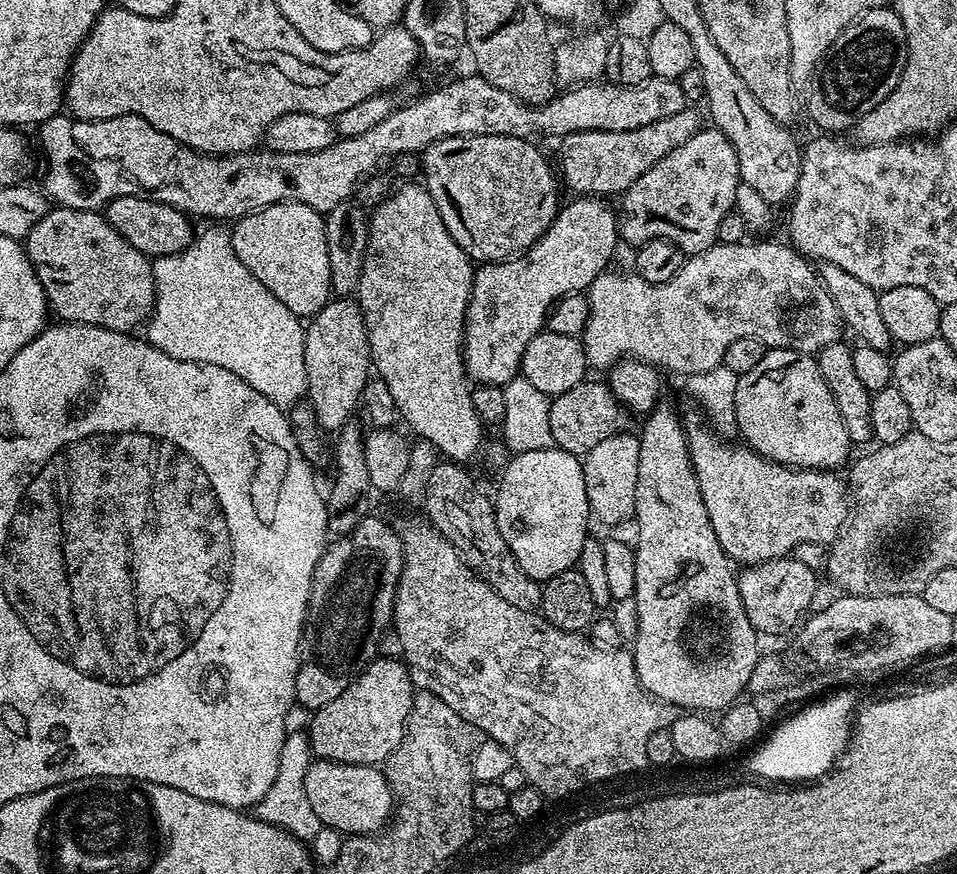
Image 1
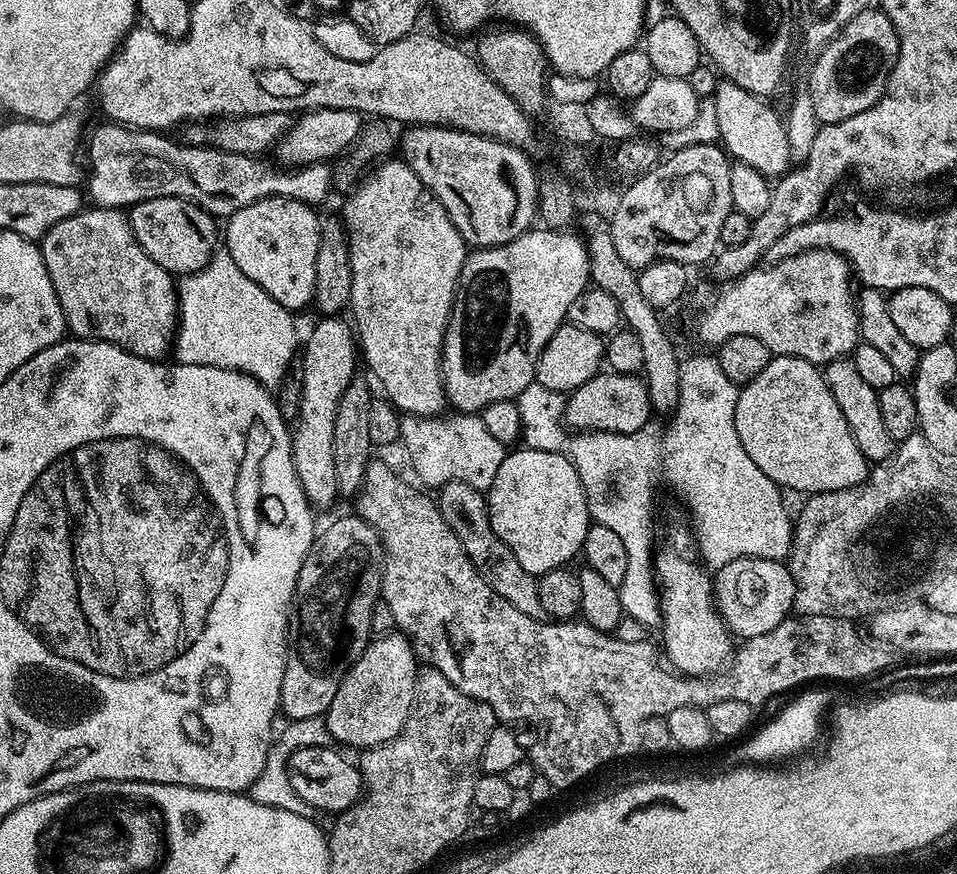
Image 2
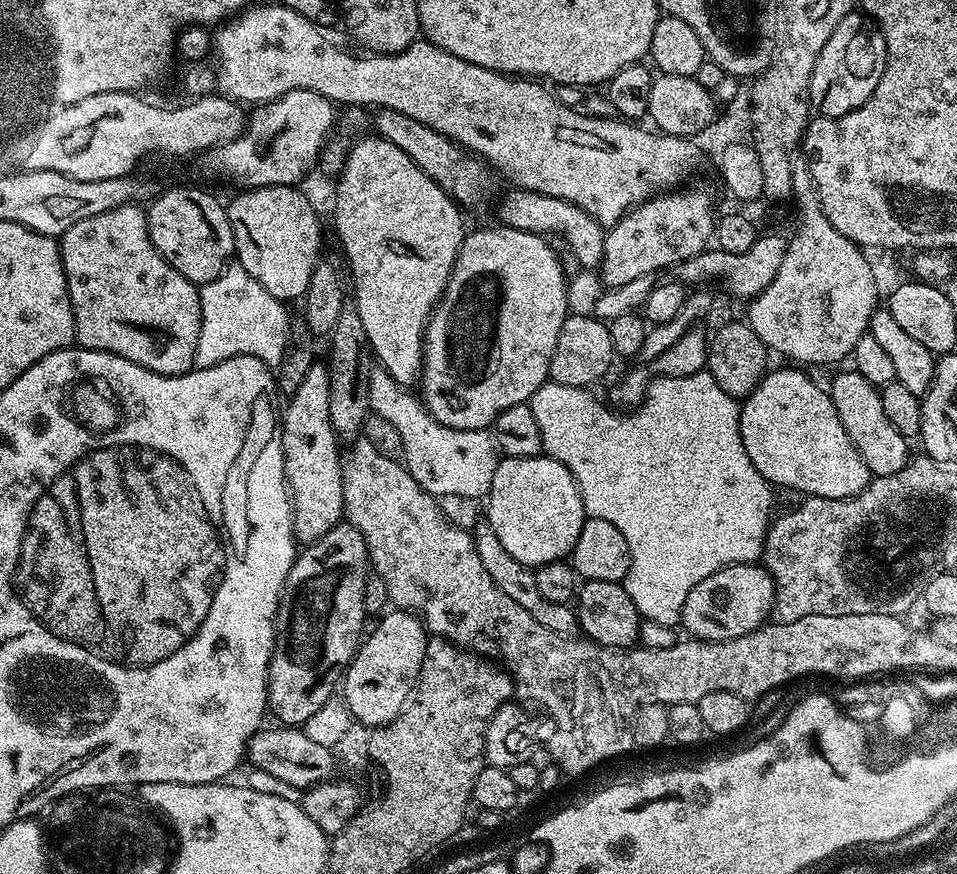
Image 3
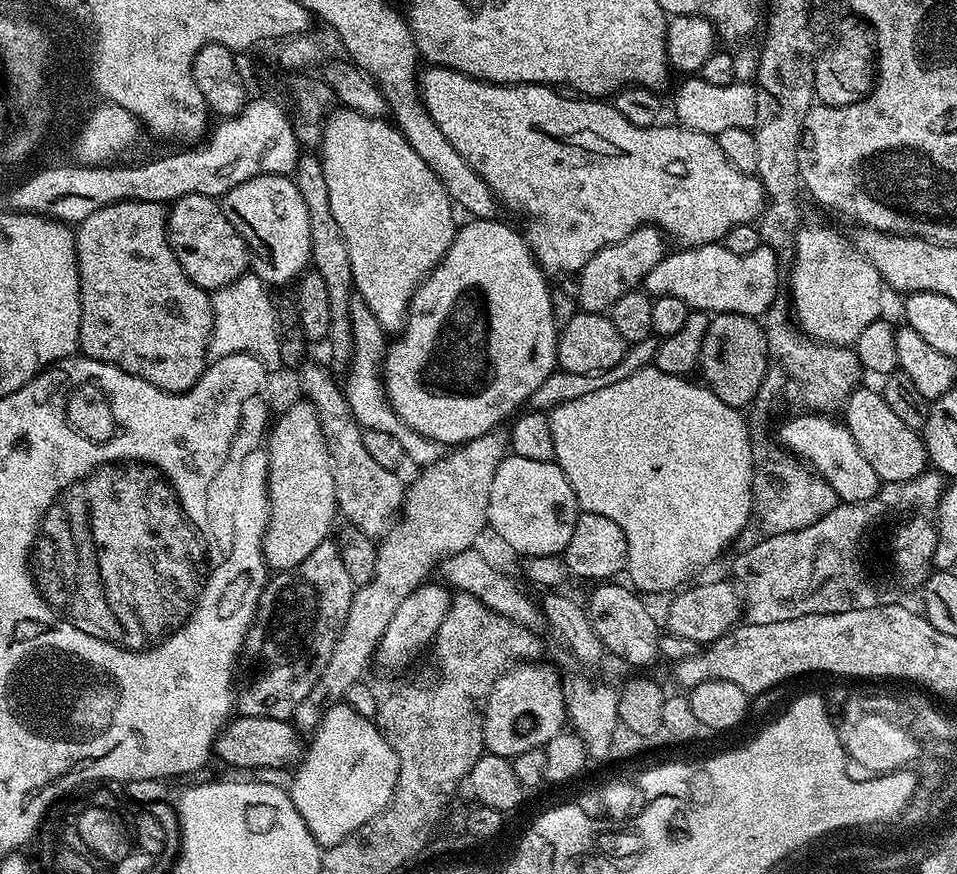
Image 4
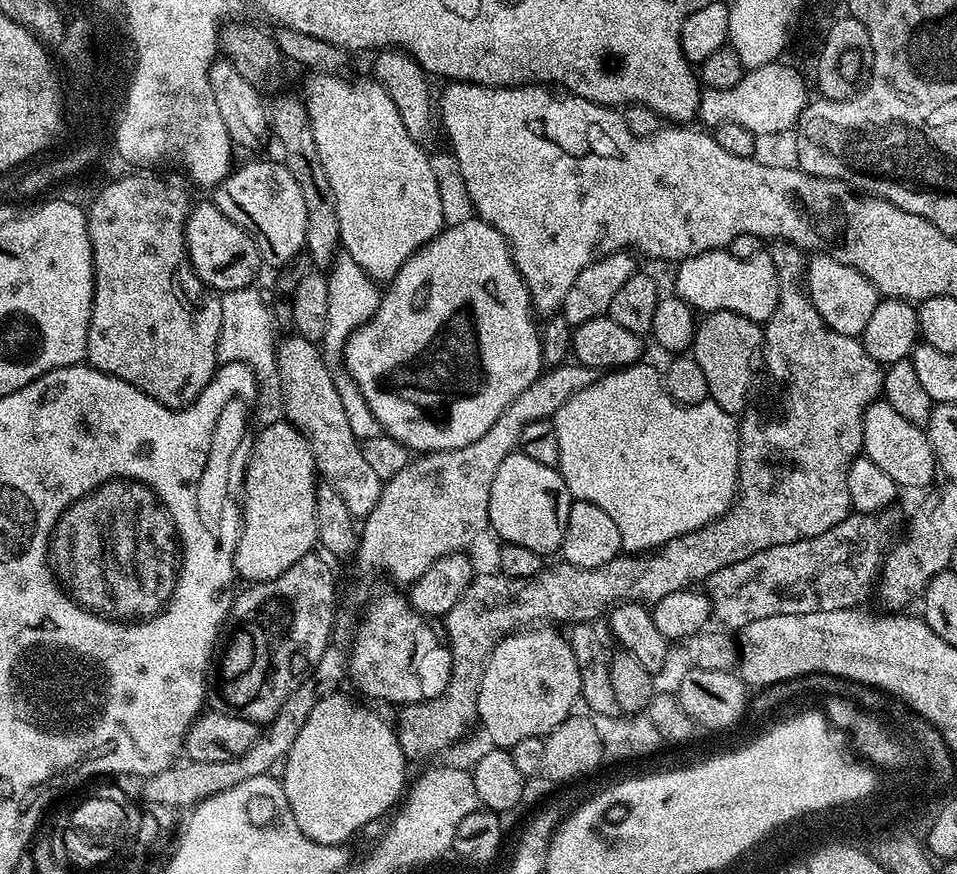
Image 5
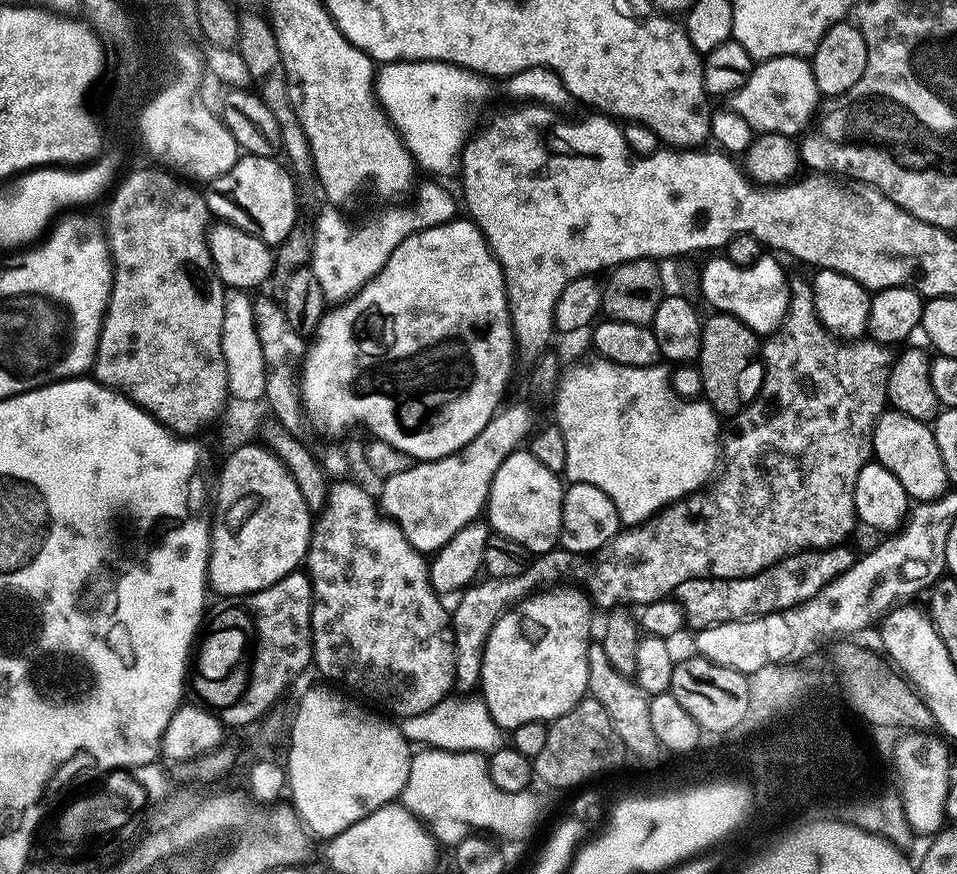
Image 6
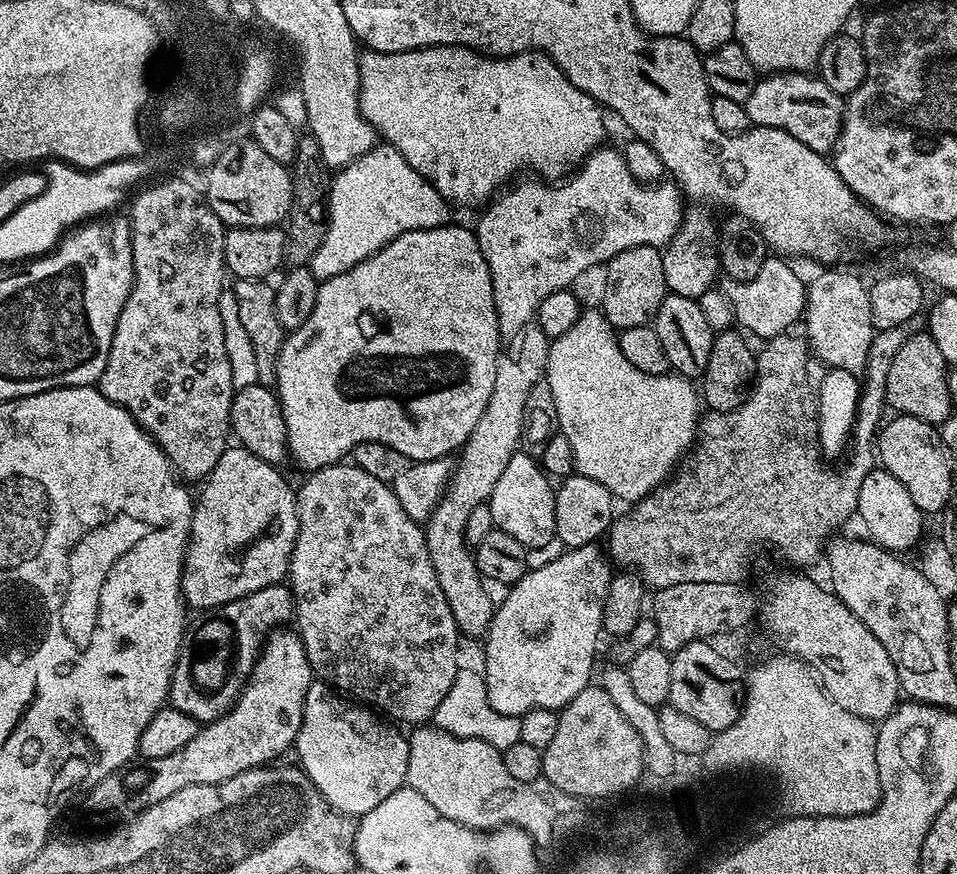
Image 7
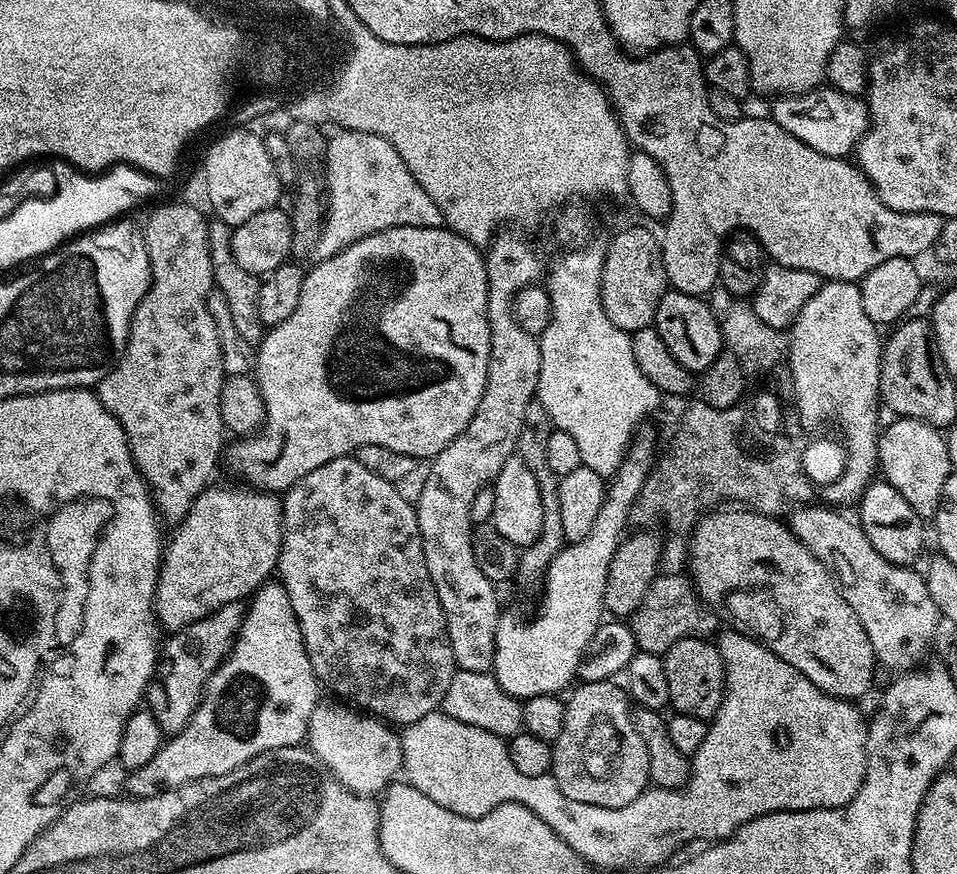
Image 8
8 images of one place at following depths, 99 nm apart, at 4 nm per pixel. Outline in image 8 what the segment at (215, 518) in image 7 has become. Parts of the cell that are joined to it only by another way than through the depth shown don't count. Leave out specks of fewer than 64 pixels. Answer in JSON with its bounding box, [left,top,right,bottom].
[156,486,282,633]

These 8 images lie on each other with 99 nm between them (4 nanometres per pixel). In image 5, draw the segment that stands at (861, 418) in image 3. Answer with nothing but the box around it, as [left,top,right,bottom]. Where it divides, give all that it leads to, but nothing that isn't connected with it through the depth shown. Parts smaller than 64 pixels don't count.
[862,400,938,489]

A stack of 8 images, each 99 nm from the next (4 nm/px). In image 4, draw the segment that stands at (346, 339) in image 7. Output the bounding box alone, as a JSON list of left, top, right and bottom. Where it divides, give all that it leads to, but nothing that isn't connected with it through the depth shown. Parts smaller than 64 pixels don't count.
[382,218,558,446]

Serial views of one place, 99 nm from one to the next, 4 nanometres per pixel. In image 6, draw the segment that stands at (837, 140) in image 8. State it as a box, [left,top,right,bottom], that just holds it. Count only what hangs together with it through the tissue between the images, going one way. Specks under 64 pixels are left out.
[730,56,821,138]

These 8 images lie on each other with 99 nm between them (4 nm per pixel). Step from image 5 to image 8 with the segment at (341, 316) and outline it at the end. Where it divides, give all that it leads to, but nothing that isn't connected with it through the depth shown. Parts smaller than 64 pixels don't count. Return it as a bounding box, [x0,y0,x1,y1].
[311,130,444,261]

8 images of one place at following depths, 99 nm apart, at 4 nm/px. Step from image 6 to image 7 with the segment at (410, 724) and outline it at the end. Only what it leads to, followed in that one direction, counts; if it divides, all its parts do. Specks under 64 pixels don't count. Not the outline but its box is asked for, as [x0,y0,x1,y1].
[433,669,521,752]

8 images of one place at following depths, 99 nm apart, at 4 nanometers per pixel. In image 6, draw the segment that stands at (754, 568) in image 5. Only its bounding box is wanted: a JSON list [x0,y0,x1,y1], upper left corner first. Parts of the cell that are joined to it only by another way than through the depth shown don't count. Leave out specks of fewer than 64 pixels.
[639,546,854,638]

